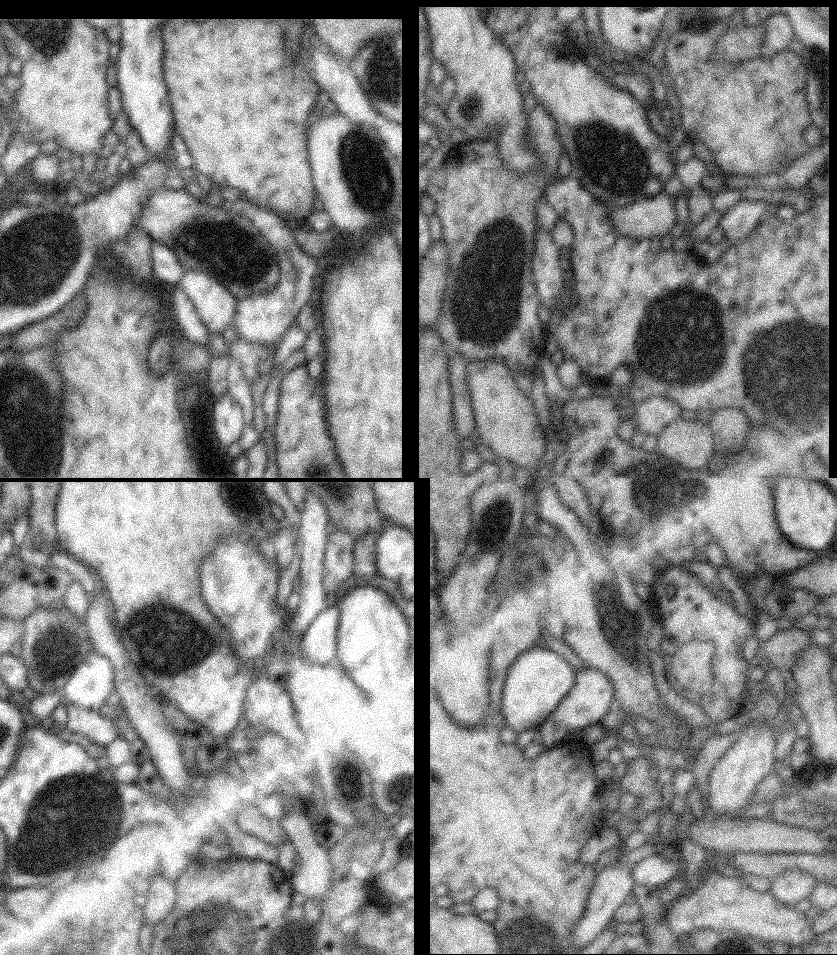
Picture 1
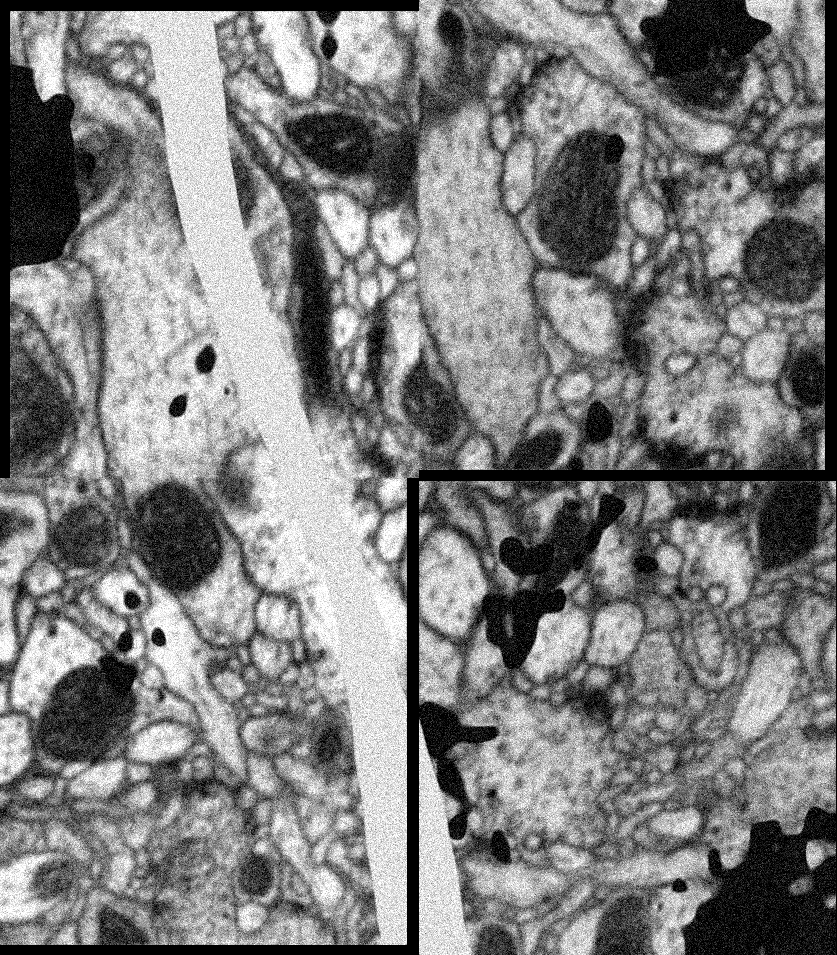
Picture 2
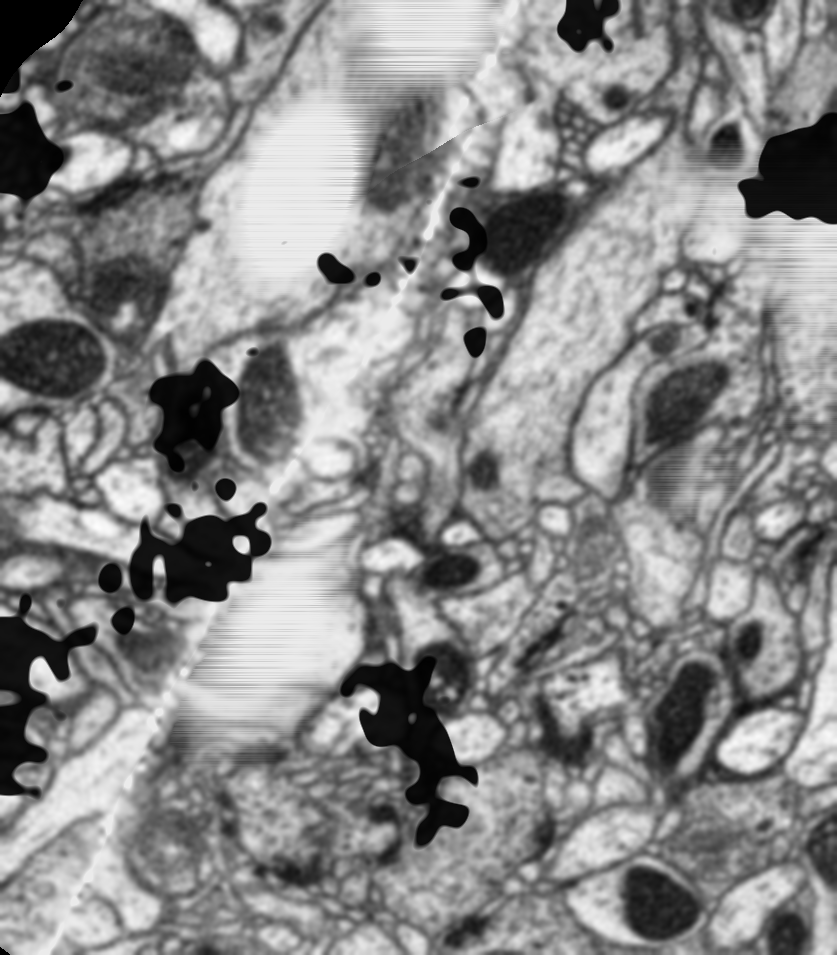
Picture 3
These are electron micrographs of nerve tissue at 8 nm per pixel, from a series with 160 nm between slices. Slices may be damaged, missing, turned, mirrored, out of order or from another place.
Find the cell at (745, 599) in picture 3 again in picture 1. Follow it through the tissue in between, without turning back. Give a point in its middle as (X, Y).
(688, 442)

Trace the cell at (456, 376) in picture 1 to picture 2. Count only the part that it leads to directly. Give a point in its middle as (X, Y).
(561, 356)

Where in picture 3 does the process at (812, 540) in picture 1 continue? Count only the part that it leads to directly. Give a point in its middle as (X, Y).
(757, 742)

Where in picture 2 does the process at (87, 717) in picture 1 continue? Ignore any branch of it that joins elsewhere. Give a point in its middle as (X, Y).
(116, 628)

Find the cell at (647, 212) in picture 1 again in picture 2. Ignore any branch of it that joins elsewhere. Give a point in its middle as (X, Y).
(525, 9)

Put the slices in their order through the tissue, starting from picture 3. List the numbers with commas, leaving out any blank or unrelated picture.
3, 2, 1

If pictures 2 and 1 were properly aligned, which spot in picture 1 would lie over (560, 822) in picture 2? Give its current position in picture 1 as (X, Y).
(540, 879)

